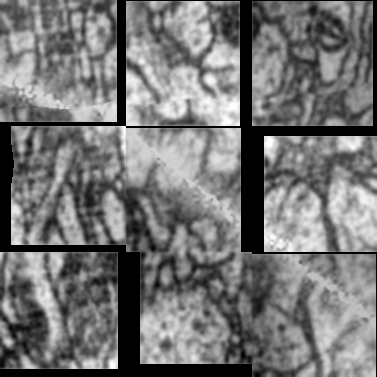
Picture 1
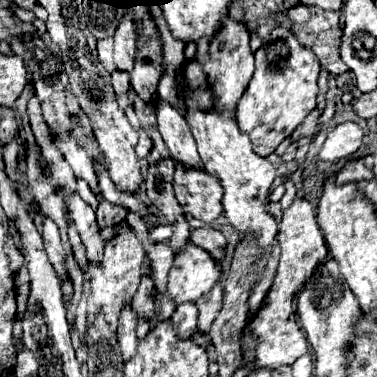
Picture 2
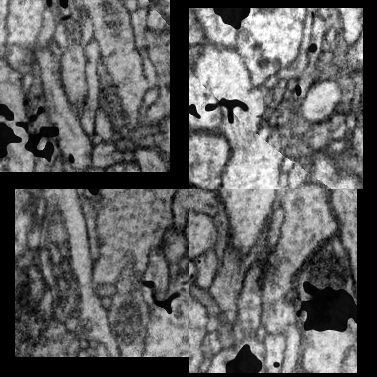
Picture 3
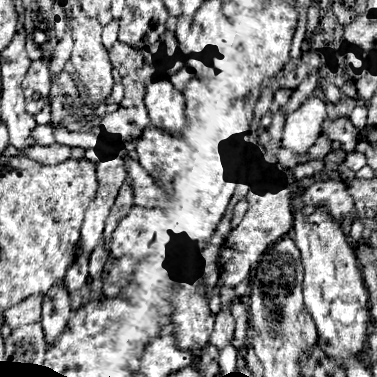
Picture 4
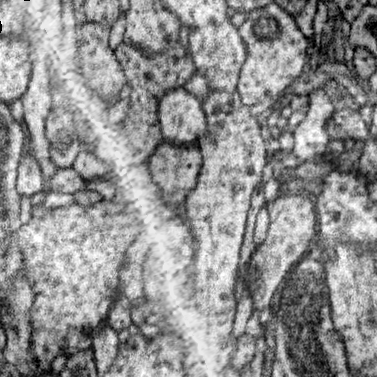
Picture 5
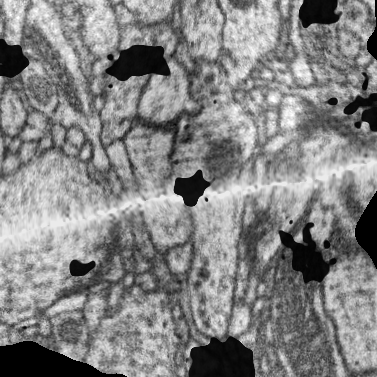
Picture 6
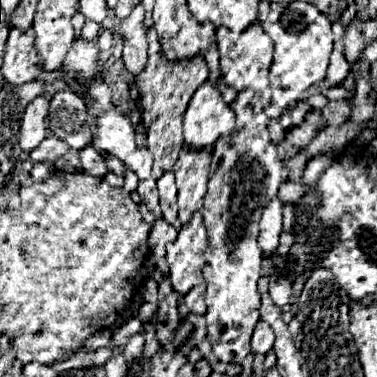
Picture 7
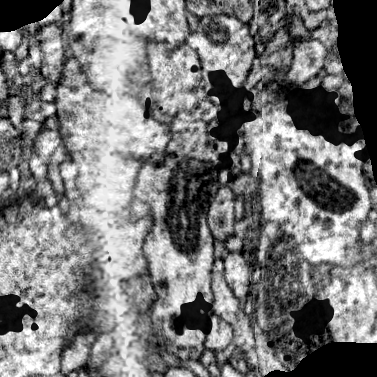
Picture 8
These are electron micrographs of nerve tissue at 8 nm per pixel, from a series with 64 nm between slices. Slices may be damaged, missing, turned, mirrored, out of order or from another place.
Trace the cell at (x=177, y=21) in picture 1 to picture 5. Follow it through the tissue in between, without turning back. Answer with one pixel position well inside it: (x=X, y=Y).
(x=219, y=54)

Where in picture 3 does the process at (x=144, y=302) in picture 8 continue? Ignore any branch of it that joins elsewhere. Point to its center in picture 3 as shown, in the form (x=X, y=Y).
(x=207, y=264)

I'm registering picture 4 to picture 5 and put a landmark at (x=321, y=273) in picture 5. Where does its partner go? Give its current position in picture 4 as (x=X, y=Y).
(x=294, y=256)

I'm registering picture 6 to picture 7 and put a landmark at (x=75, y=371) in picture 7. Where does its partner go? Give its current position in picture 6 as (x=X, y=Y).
(x=51, y=328)

